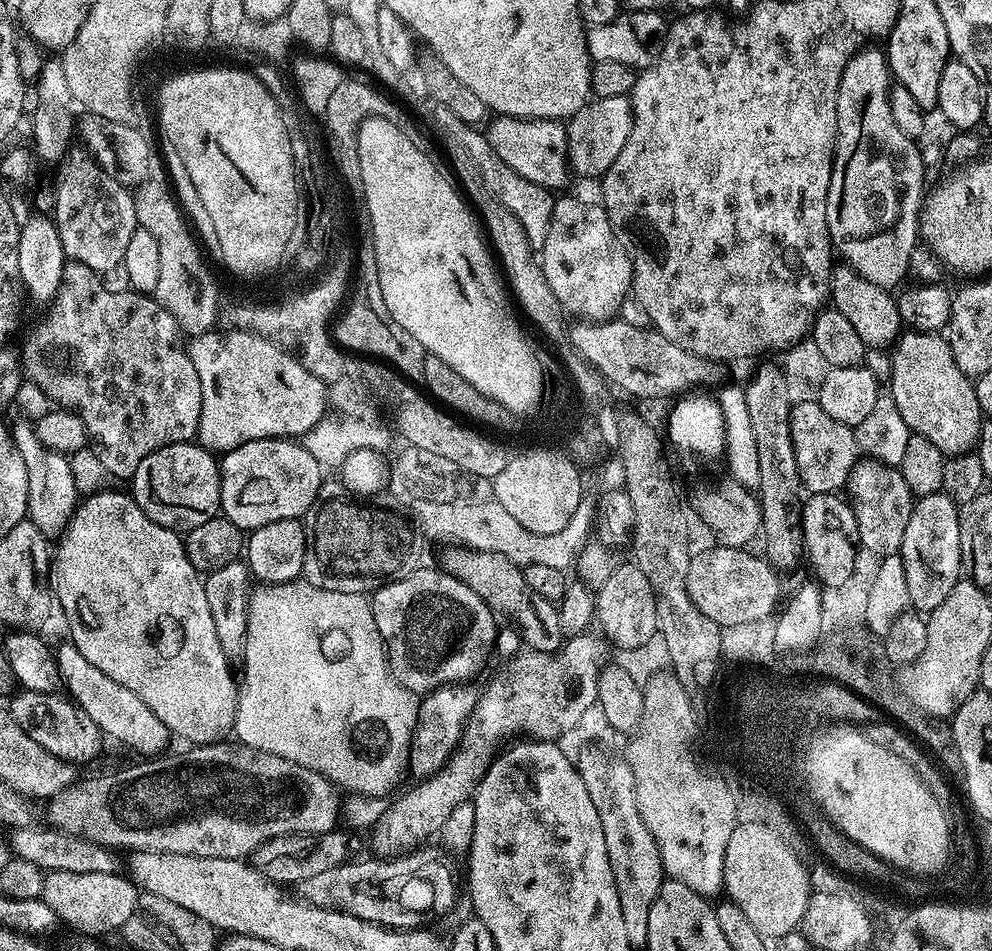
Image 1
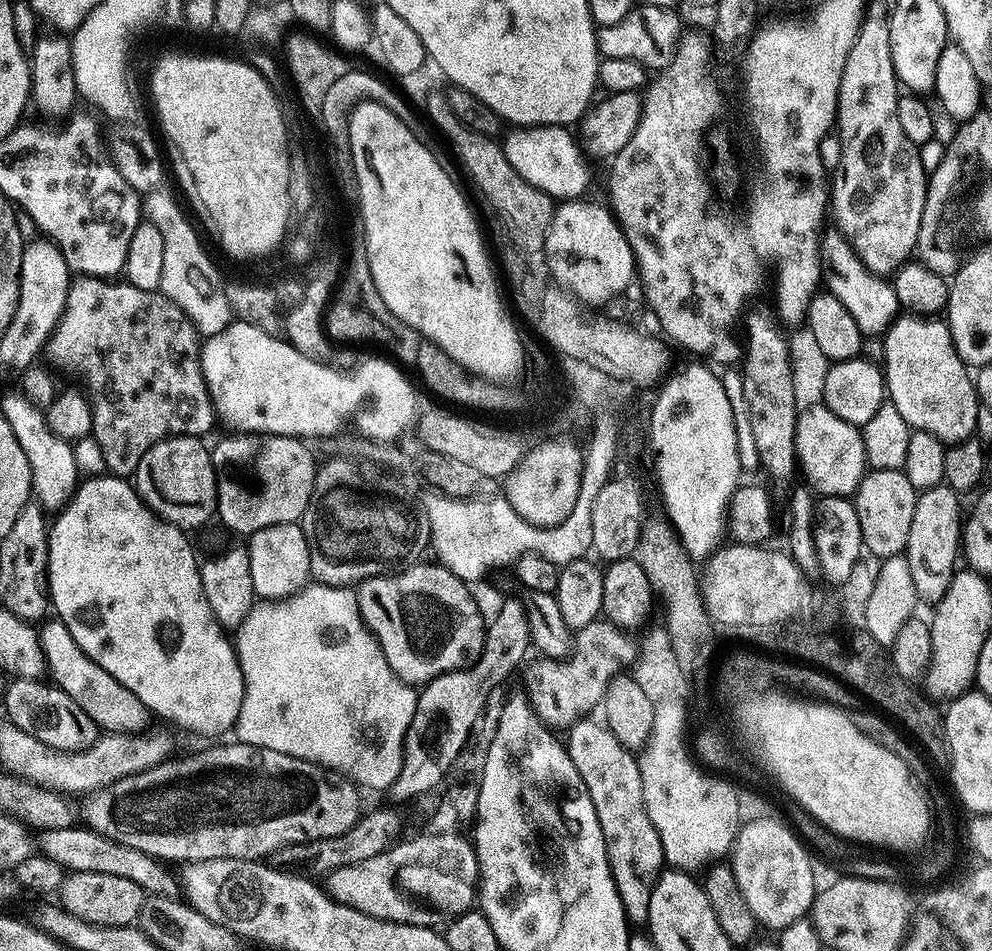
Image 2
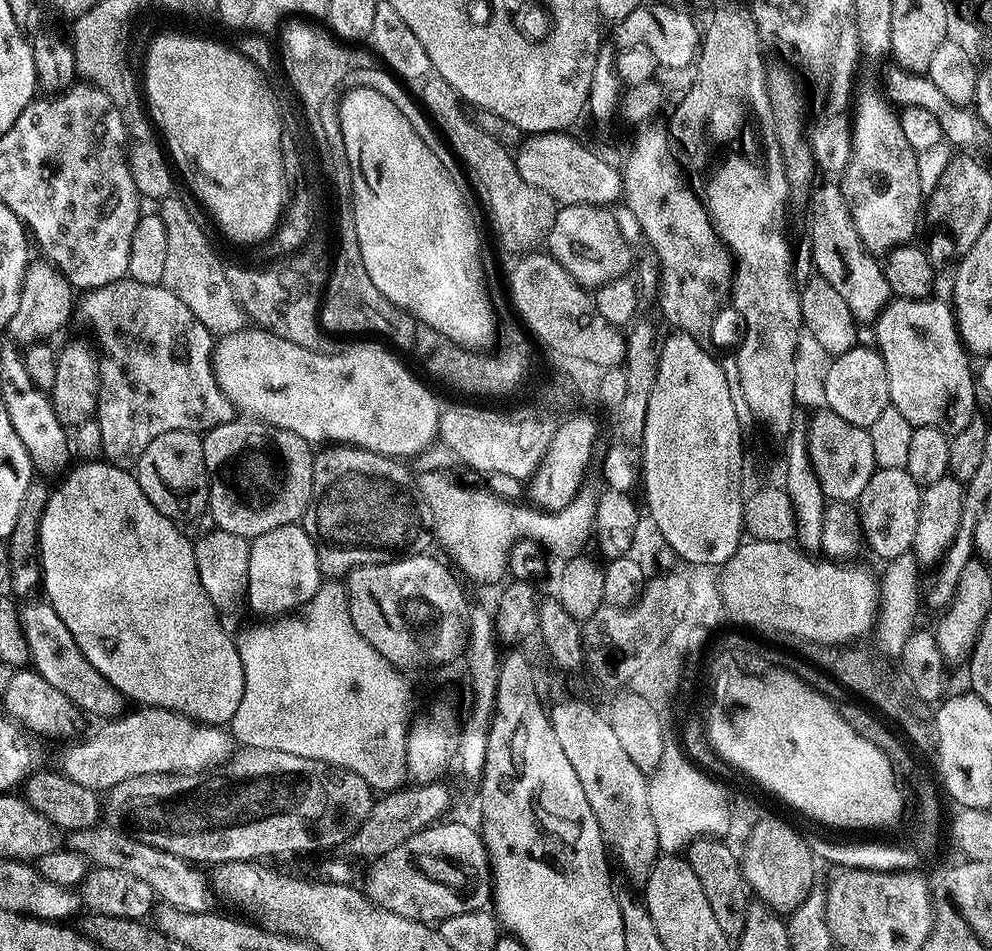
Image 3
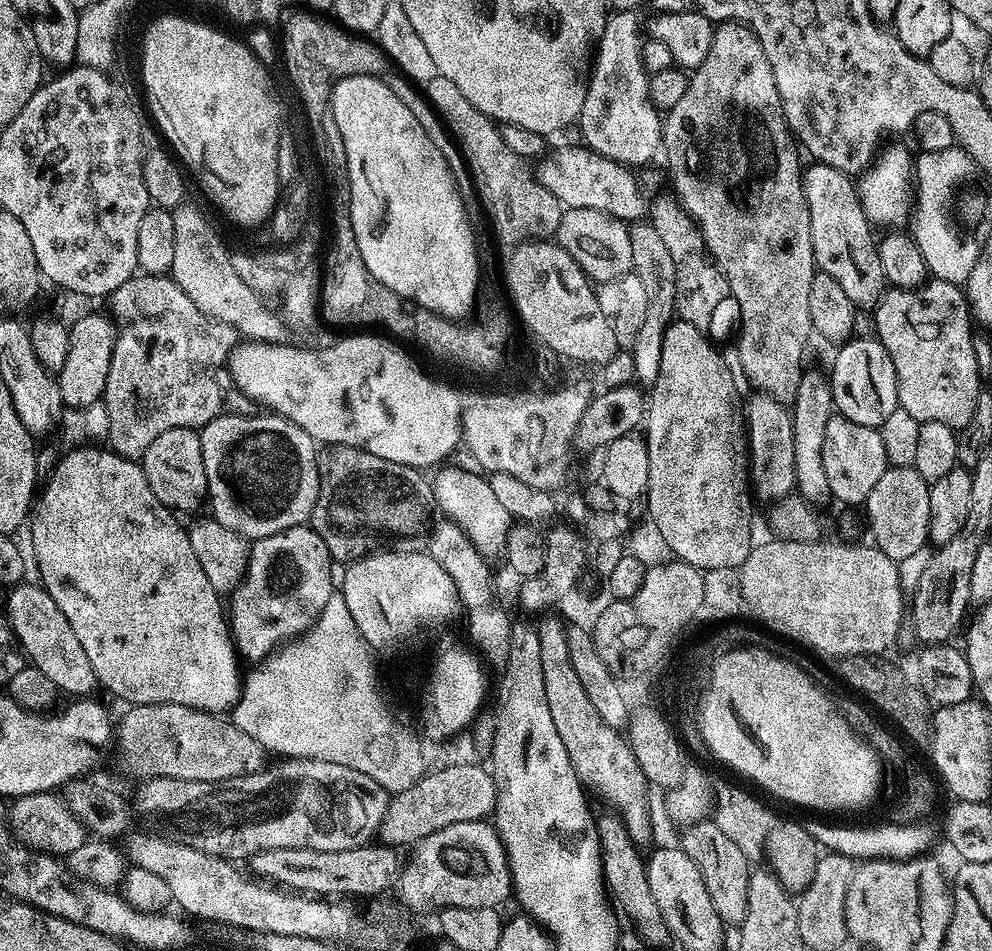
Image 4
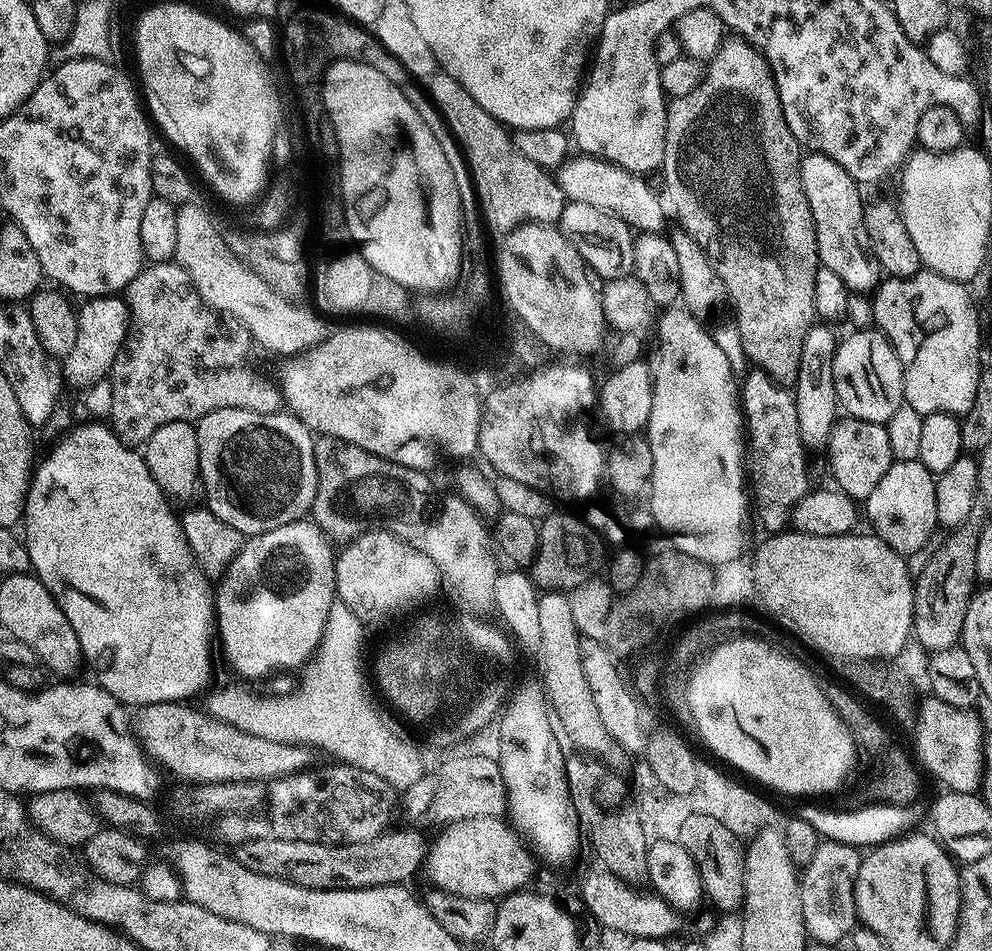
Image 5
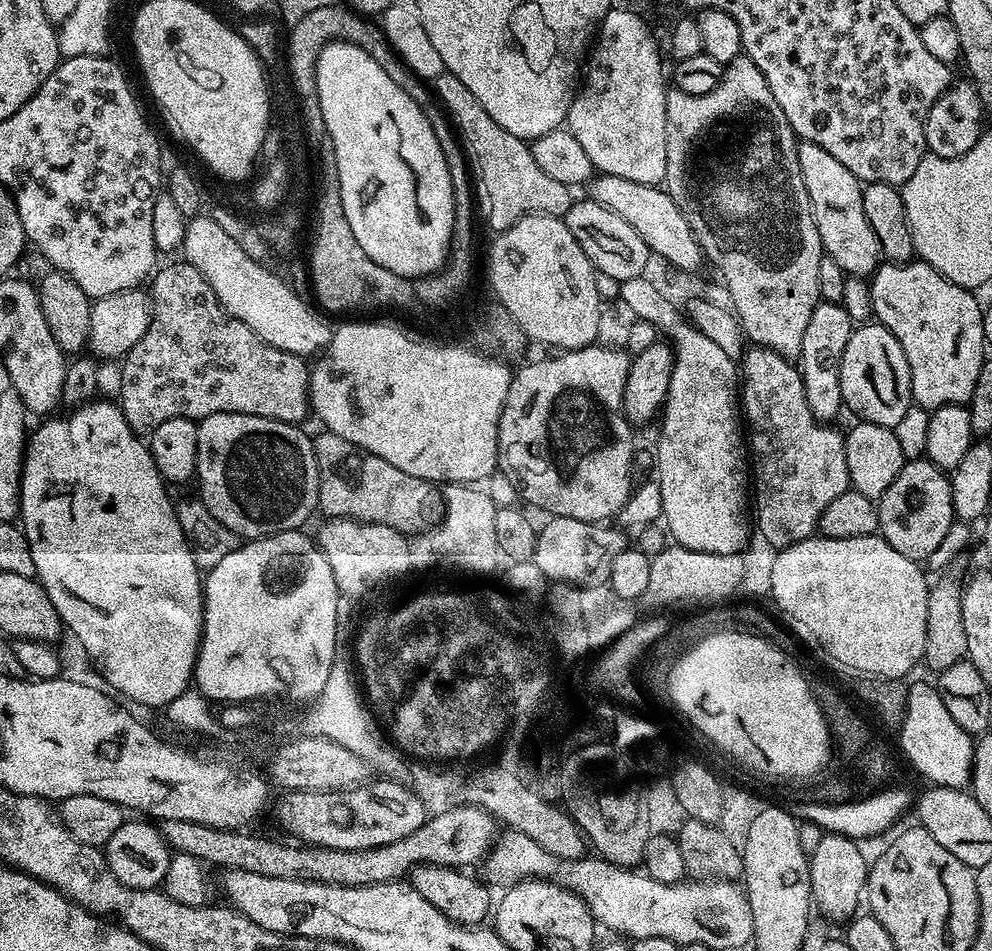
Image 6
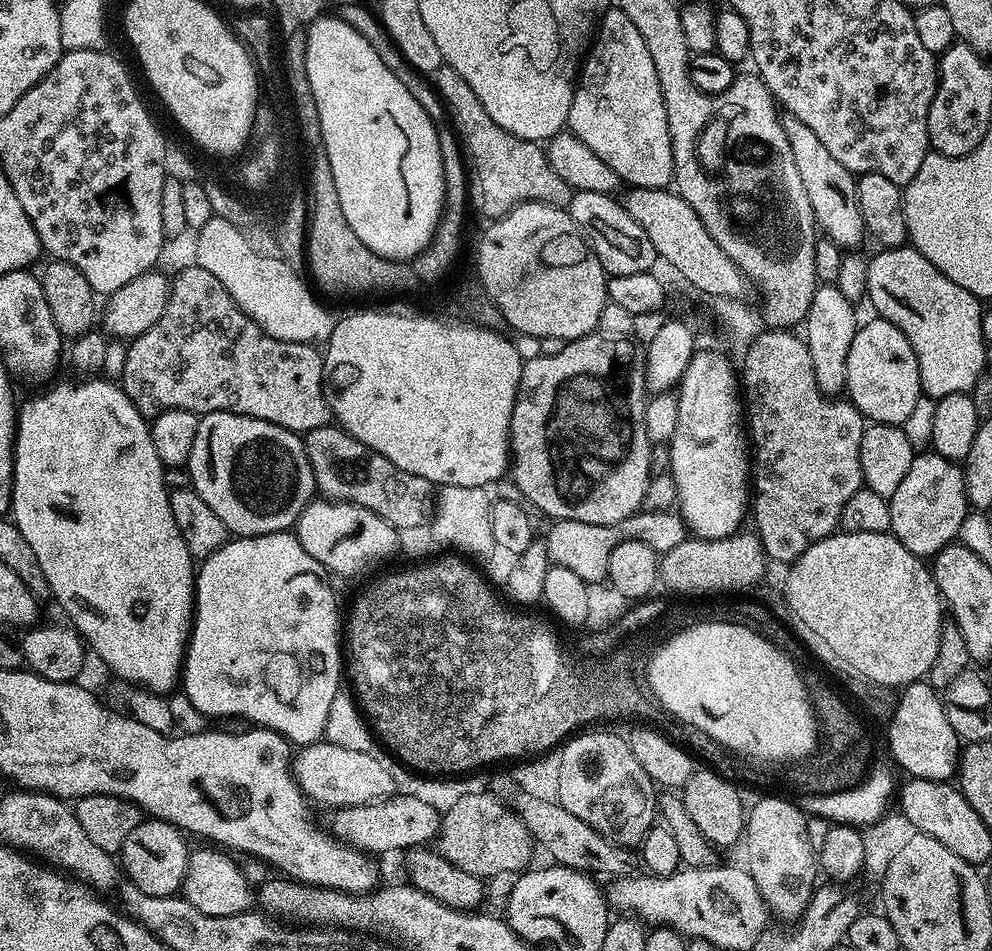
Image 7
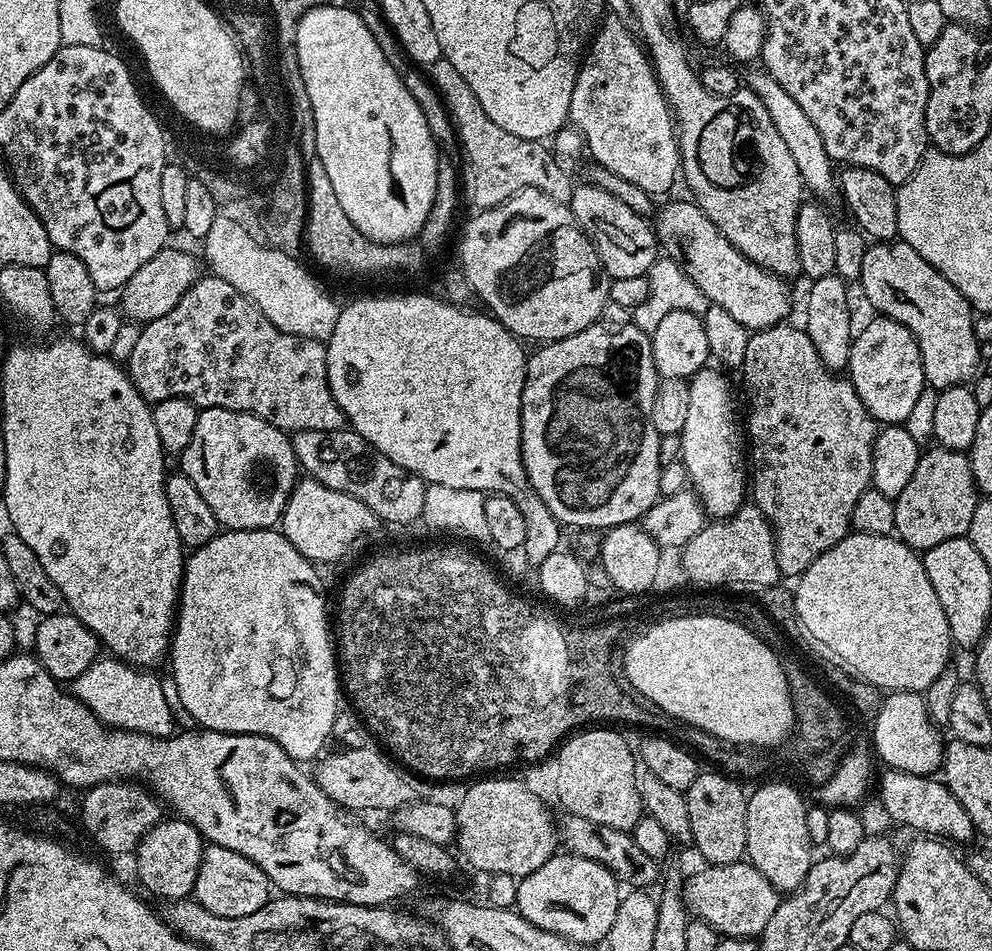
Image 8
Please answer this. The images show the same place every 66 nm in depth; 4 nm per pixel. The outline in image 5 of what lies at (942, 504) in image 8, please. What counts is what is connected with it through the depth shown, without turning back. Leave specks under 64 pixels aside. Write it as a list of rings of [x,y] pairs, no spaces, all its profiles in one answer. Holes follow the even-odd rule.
[[[896,460],[882,476],[882,482],[874,486],[874,494],[866,501],[866,520],[872,523],[871,531],[907,558],[922,550],[937,531],[940,518],[940,500],[936,497],[937,477],[922,462]]]

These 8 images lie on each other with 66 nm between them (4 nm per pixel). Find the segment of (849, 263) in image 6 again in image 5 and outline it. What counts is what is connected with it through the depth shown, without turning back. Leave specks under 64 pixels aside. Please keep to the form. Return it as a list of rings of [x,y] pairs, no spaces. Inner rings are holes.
[[[808,152],[800,158],[800,177],[802,190],[806,190],[806,198],[810,202],[810,214],[814,218],[814,230],[818,242],[820,263],[826,270],[834,270],[842,282],[846,282],[849,293],[875,293],[881,279],[880,263],[868,243],[868,235],[864,229],[865,197],[860,197],[861,185],[856,183],[834,158],[826,158],[826,154]]]

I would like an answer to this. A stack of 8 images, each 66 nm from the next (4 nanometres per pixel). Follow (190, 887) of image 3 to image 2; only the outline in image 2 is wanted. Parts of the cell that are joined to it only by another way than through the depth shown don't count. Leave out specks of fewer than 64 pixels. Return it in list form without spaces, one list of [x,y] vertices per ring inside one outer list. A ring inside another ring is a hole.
[[[89,826],[80,827],[44,830],[40,836],[40,848],[43,855],[49,856],[54,862],[58,862],[72,872],[114,874],[117,878],[130,878],[130,882],[138,882],[138,886],[142,886],[145,893],[154,896],[175,897],[176,891],[181,891],[182,884],[177,873],[175,876],[170,870],[172,868],[165,861],[157,859],[151,851],[143,852],[124,845],[111,836],[103,836]]]

